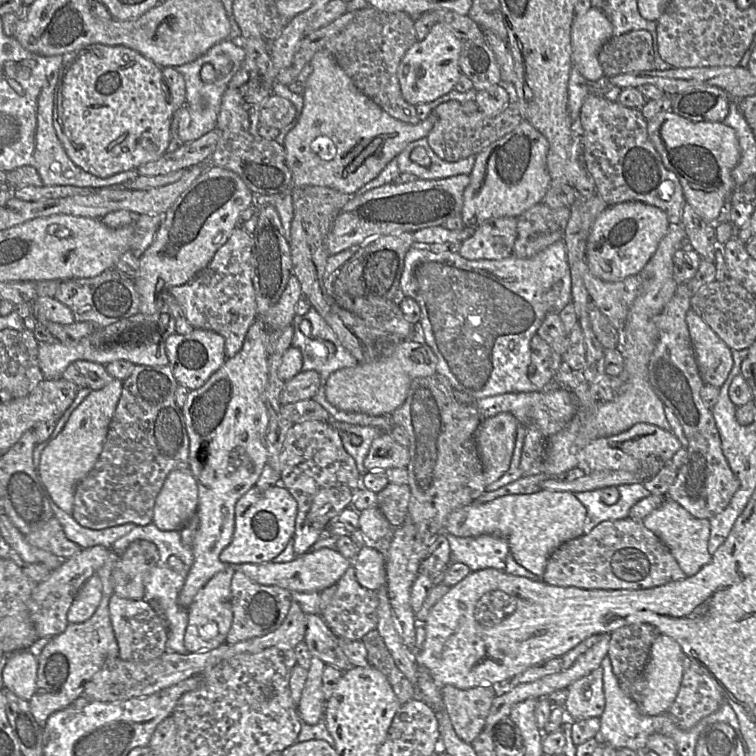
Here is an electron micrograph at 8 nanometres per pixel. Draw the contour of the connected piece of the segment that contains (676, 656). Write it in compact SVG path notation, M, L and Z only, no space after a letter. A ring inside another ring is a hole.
M660 634L650 648L650 655L642 676L633 685L631 698L642 714L658 716L668 712L676 699L683 676L683 660L686 655L671 637Z

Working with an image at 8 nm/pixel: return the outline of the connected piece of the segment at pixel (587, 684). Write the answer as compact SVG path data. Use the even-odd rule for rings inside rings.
M593 670L587 676L573 682L567 688L568 695L564 704L566 716L570 720L600 718L605 709L603 691L603 670Z

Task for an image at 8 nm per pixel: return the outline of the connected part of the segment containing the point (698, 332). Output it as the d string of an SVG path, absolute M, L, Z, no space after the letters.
M693 310L685 320L703 382L720 388L733 367L731 349Z

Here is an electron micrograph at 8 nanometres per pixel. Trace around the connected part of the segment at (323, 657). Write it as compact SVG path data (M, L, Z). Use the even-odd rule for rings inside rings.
M306 615L306 632L303 642L311 655L326 665L346 672L354 666L338 644L338 637L330 630L321 615Z

